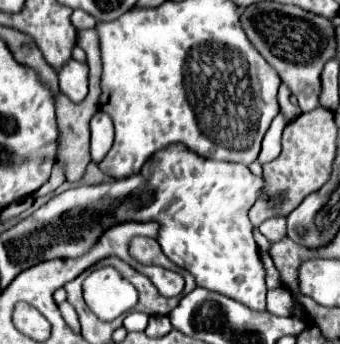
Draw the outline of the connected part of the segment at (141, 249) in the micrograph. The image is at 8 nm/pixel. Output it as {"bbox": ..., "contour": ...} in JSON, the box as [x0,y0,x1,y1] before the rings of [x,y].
{"bbox":[131,236,179,270],"contour":[[[135,236],[133,242],[131,242],[131,254],[133,254],[133,258],[141,260],[143,264],[153,264],[153,262],[155,262],[155,264],[167,266],[167,268],[171,268],[171,270],[179,268],[179,266],[175,266],[175,264],[161,252],[157,240],[153,240],[153,238]]]}

